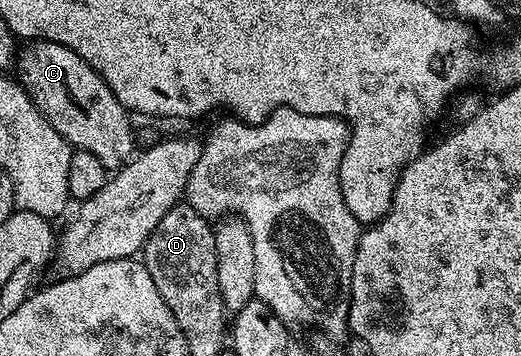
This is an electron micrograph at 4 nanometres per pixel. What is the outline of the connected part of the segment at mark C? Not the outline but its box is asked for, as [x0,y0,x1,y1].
[17,41,136,169]

